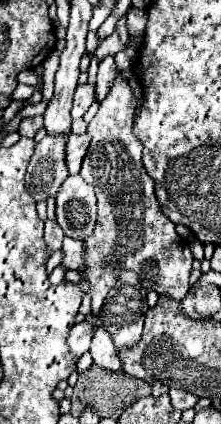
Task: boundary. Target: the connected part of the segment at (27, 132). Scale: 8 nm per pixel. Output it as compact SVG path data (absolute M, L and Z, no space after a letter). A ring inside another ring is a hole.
M32 117L32 119L22 119L22 123L20 123L20 129L18 129L18 133L22 135L22 137L28 137L28 139L32 139L34 135L36 135L36 131L40 129L44 125L44 119L42 117Z

